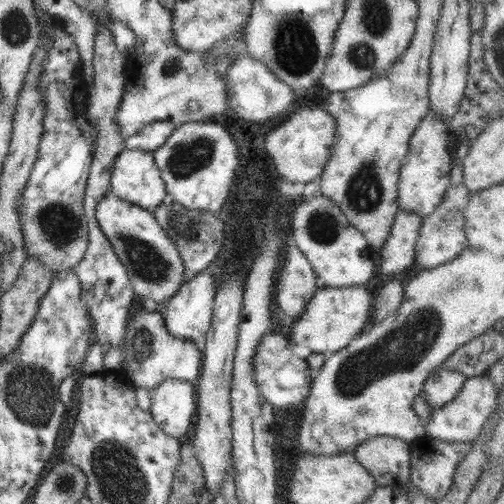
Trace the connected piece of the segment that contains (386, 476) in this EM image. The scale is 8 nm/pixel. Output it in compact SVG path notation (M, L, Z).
M375 436L359 444L353 455L379 487L410 484L410 447L405 440Z

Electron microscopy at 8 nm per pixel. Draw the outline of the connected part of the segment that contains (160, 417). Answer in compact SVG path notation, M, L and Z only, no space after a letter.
M171 378L151 391L154 402L149 413L160 430L178 439L186 435L196 422L198 406L196 383Z

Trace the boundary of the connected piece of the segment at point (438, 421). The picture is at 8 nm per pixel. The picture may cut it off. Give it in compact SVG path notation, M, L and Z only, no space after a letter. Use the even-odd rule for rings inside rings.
M488 374L467 377L461 391L443 406L432 411L425 435L448 442L472 443L481 435L492 413L497 410L497 388Z

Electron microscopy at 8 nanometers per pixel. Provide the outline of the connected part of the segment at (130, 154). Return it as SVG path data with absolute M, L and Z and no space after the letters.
M124 148L113 161L110 192L114 195L151 211L168 199L160 169L150 151Z

